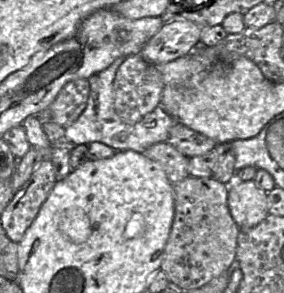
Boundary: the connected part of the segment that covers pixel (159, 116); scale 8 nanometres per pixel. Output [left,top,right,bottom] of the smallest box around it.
[65,57,176,152]

